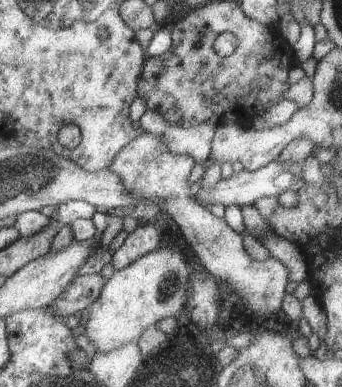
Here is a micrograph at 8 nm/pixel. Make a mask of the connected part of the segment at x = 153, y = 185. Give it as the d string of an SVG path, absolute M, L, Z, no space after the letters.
M145 131L138 136L138 139L133 139L128 146L125 146L118 153L108 170L118 174L129 191L133 192L133 195L140 200L145 200L145 204L159 205L162 213L170 217L173 229L180 234L180 237L192 249L197 261L205 267L208 274L212 274L218 281L224 281L230 287L230 291L234 291L238 295L238 299L244 303L248 313L256 313L260 317L280 314L284 296L287 294L285 289L289 282L288 269L279 259L272 256L263 261L254 260L243 248L242 233L232 230L226 224L224 218L214 216L210 210L193 199L194 193L190 190L190 175L192 175L195 165L196 161L192 157L172 153L166 147L161 135Z

